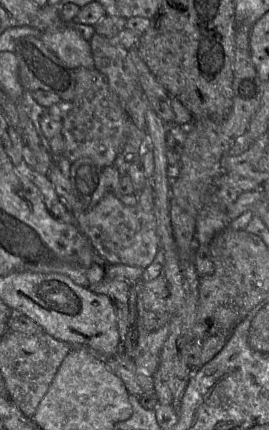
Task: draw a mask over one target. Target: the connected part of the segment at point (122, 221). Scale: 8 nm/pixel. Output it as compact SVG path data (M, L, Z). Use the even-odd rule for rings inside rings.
M53 161L48 178L51 180L57 195L76 217L78 228L85 235L94 250L111 264L125 264L146 268L154 260L159 250L157 221L152 211L144 211L138 204L127 206L114 193L107 193L93 208L83 210L75 197L69 178L67 178Z

